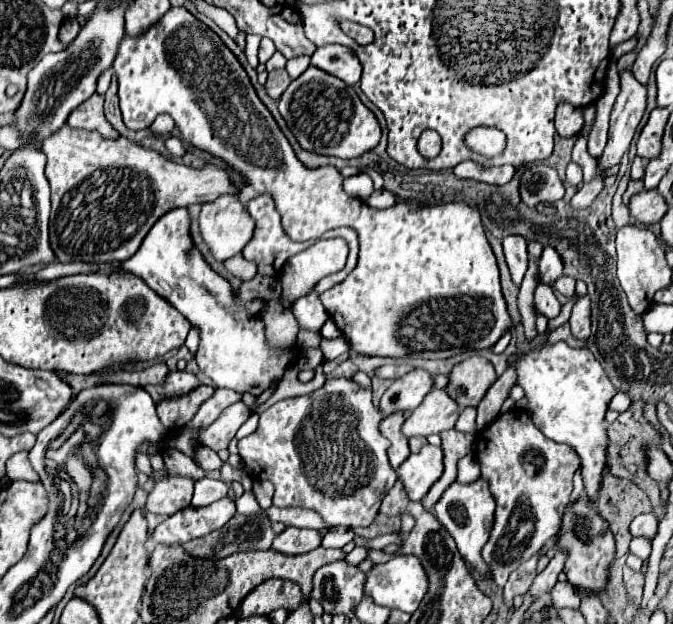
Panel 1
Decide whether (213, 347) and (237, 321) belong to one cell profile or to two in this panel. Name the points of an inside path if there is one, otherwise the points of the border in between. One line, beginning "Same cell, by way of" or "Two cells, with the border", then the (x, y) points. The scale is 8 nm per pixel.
Same cell, by way of (228, 340)

